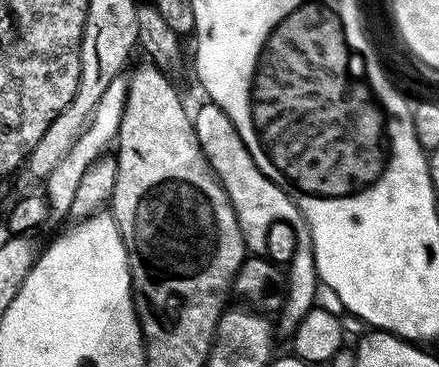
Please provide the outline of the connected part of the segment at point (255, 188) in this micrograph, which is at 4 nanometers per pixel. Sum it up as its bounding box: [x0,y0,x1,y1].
[194,103,294,227]

